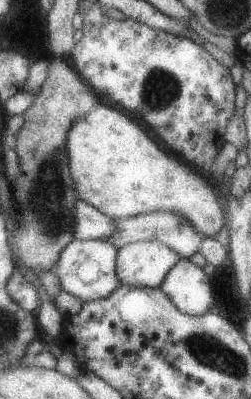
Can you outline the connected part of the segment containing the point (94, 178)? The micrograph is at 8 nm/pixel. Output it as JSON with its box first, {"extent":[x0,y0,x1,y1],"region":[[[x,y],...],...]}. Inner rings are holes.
{"extent":[66,104,227,237],"region":[[[97,104],[90,111],[87,111],[81,118],[78,118],[73,124],[72,127],[68,130],[66,138],[66,151],[68,152],[68,165],[69,172],[72,174],[75,188],[78,194],[78,198],[84,200],[94,206],[97,210],[100,210],[103,214],[110,216],[113,220],[121,217],[130,217],[133,215],[155,212],[158,210],[166,211],[175,211],[176,213],[181,213],[184,217],[187,217],[192,223],[193,226],[202,234],[202,237],[213,237],[221,230],[225,229],[224,223],[226,222],[227,216],[224,215],[223,210],[221,209],[221,204],[219,203],[218,198],[218,189],[212,185],[212,180],[209,176],[193,172],[191,166],[183,165],[183,162],[171,154],[169,150],[165,150],[161,146],[161,142],[151,140],[149,132],[145,128],[141,128],[135,120],[131,120],[123,110],[119,108],[113,108],[113,106],[107,106],[107,104]]]}

